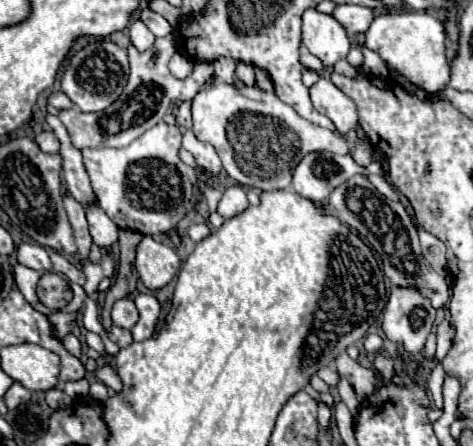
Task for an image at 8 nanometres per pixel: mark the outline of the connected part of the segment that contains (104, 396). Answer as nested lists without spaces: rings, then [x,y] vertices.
[[[95,381],[90,384],[89,396],[103,402],[109,398],[108,388],[101,381]]]

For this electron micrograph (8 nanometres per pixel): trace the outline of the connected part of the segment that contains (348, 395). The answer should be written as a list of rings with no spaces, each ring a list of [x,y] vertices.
[[[341,377],[341,381],[339,381],[339,395],[341,395],[341,401],[349,407],[351,415],[357,417],[357,413],[359,413],[359,409],[361,409],[361,403],[357,401],[357,397],[355,397],[353,387],[349,385],[349,381],[345,381],[343,377]]]

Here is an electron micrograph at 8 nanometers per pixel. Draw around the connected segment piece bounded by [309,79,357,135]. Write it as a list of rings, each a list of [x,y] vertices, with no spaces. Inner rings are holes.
[[[319,79],[311,89],[311,101],[313,107],[327,115],[339,133],[347,133],[357,127],[357,107],[355,103],[339,91],[329,79]]]

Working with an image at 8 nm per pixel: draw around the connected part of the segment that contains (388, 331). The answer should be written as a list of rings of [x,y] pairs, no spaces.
[[[391,289],[387,307],[383,311],[383,333],[389,341],[415,355],[423,349],[427,335],[435,325],[435,309],[413,289]]]

